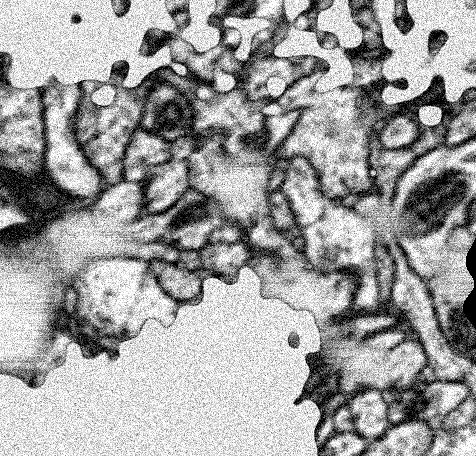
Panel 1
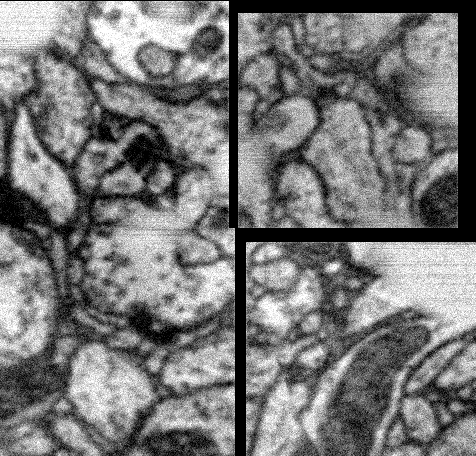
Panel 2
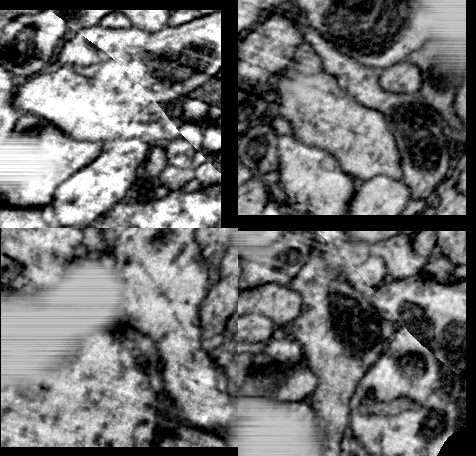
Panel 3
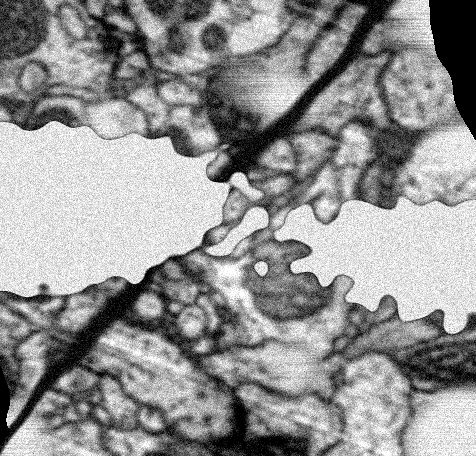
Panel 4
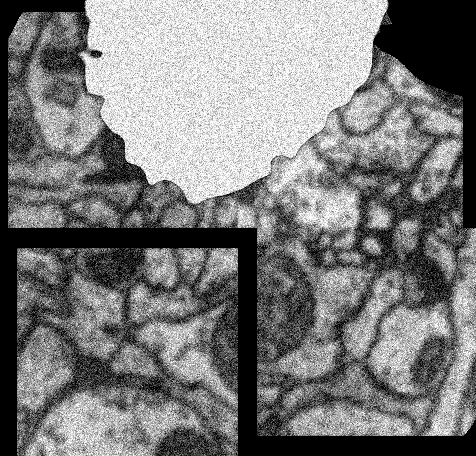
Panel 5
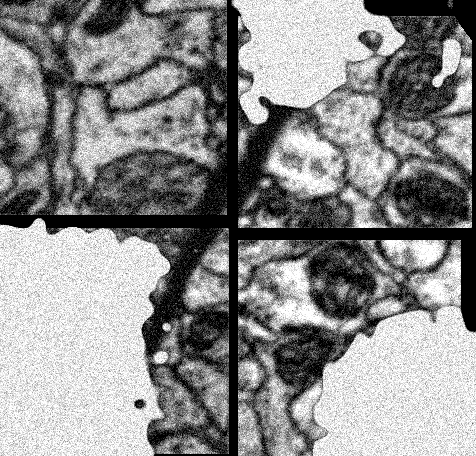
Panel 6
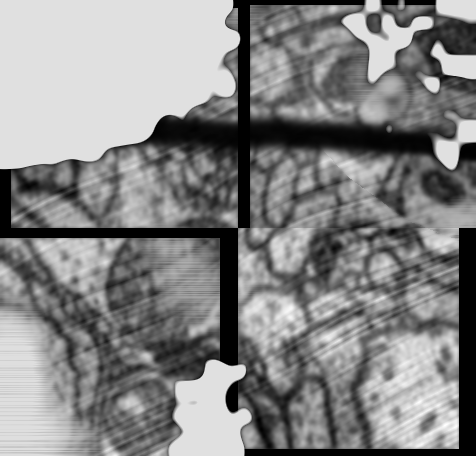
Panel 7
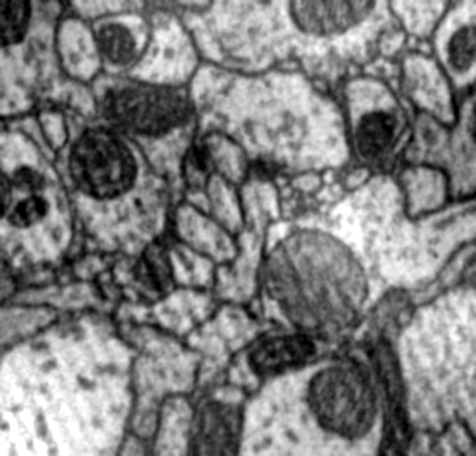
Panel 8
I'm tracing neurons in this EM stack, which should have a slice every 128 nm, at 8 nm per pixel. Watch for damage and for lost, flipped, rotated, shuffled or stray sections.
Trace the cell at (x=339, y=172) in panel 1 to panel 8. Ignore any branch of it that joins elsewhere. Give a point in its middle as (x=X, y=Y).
(x=333, y=3)

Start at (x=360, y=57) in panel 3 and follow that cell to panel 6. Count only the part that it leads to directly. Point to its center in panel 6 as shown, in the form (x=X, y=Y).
(x=421, y=83)

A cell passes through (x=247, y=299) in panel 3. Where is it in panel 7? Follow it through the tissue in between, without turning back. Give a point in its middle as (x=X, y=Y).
(x=309, y=217)

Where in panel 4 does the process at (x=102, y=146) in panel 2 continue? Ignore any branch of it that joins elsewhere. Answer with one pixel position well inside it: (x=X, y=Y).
(x=315, y=147)

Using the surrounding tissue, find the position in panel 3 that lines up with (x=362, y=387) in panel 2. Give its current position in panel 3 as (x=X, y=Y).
(x=140, y=70)

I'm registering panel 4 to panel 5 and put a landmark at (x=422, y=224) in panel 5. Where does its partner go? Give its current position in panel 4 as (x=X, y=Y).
(x=91, y=387)

